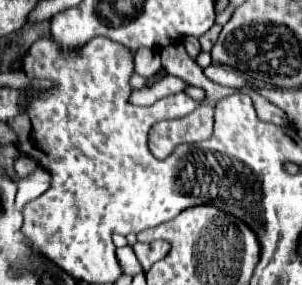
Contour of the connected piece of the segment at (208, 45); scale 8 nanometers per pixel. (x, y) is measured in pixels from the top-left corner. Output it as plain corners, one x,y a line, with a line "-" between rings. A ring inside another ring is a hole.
215,24
209,32
205,32
205,34
199,38
199,42
201,42
201,52
211,52
211,48
213,48
219,32
221,32
221,26

